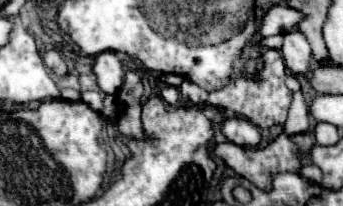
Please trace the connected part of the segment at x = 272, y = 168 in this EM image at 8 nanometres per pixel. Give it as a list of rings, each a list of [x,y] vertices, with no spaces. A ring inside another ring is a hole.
[[[281,132],[267,148],[241,148],[237,144],[217,144],[215,146],[215,154],[225,160],[225,164],[229,168],[233,168],[239,176],[247,178],[251,184],[255,184],[257,188],[261,190],[269,190],[271,188],[271,180],[275,174],[281,174],[281,172],[295,172],[299,174],[301,172],[301,154],[299,154],[299,148],[297,144],[289,138],[289,132]]]

